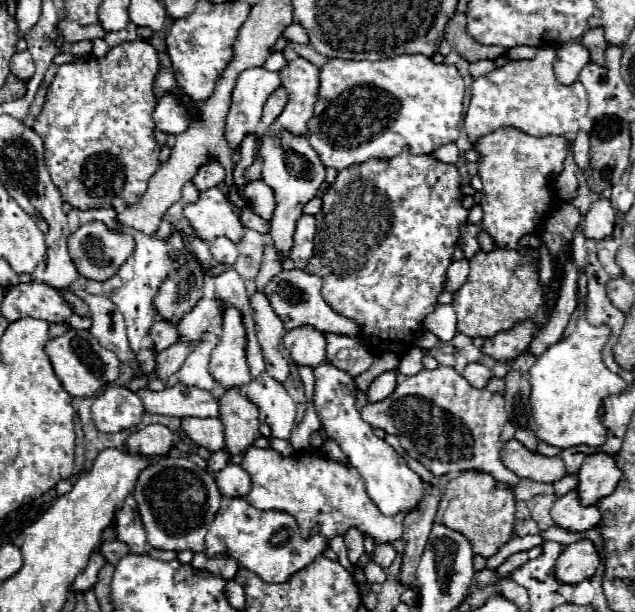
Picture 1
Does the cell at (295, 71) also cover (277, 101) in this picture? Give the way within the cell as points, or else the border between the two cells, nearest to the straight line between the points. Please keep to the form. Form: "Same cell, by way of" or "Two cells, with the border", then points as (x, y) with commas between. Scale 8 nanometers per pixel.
Two cells, with the border (264, 126), (272, 124), (284, 111), (284, 106), (288, 103), (288, 93), (282, 85)

